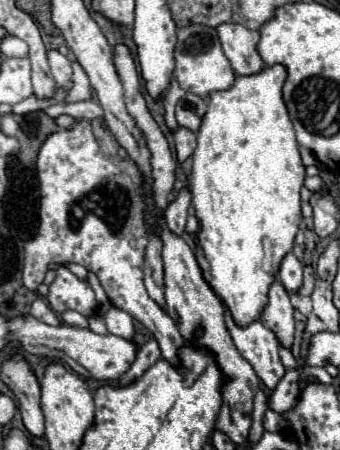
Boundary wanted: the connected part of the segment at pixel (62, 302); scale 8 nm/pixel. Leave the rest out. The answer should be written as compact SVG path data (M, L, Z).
M58 267L58 275L50 285L46 301L58 315L62 315L68 309L74 309L84 317L92 317L98 311L96 297L90 283L78 279L66 267Z

